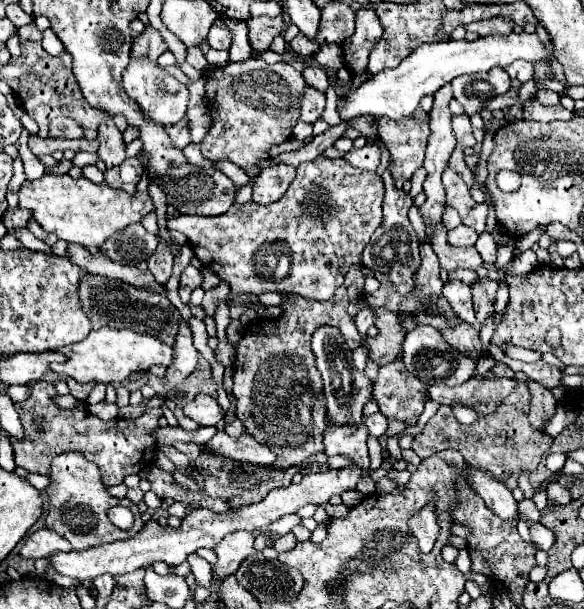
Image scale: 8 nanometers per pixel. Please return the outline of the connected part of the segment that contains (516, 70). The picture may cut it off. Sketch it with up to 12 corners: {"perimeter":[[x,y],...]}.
{"perimeter":[[514,61],[506,67],[512,79],[526,83],[534,75],[534,65]]}

